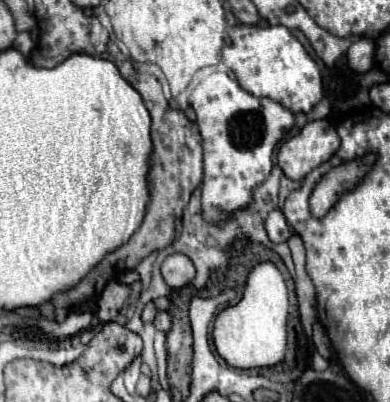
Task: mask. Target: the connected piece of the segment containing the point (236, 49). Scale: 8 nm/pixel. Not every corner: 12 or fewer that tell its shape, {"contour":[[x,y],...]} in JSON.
{"contour":[[232,26],[220,60],[290,112],[322,98],[286,26]]}

